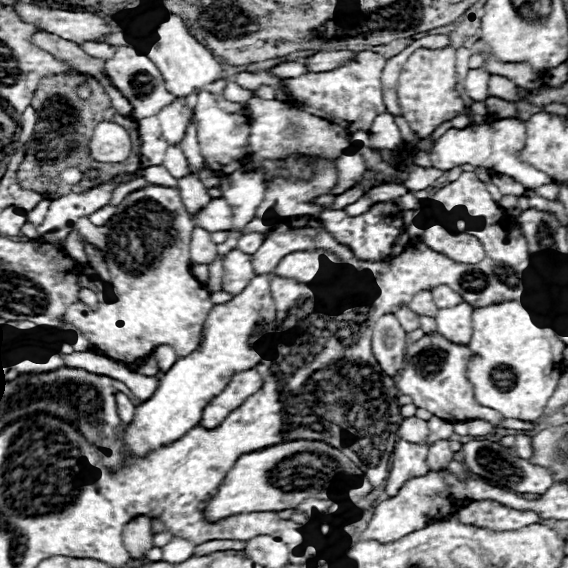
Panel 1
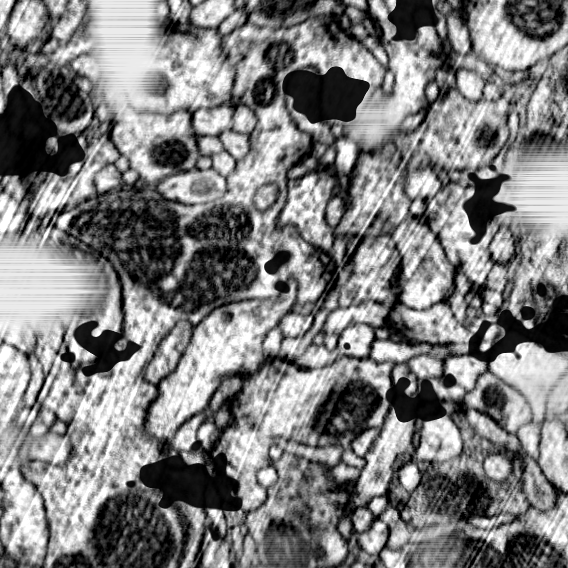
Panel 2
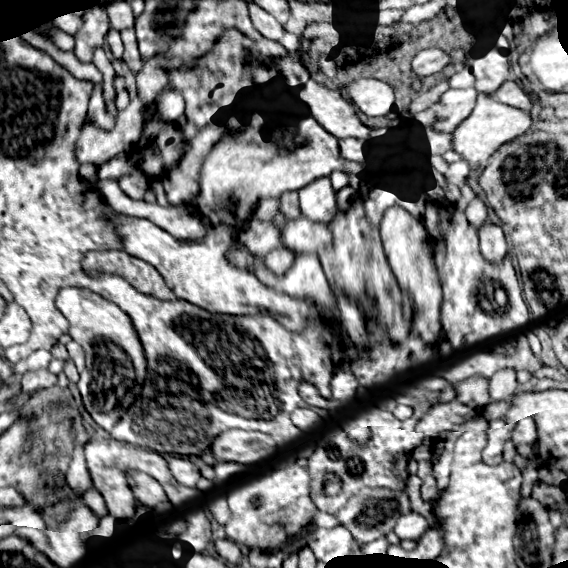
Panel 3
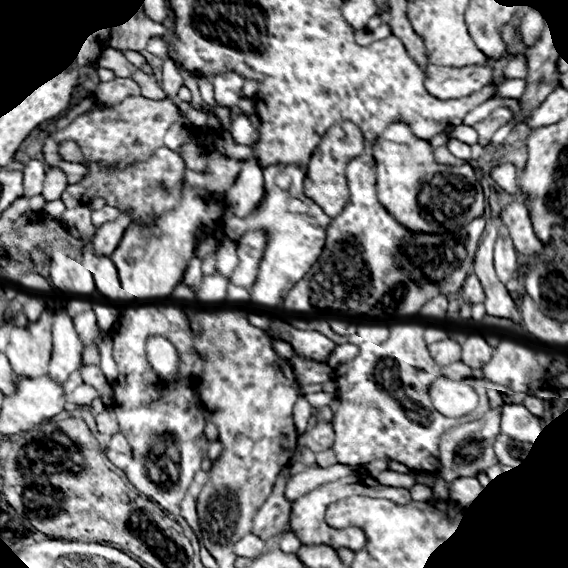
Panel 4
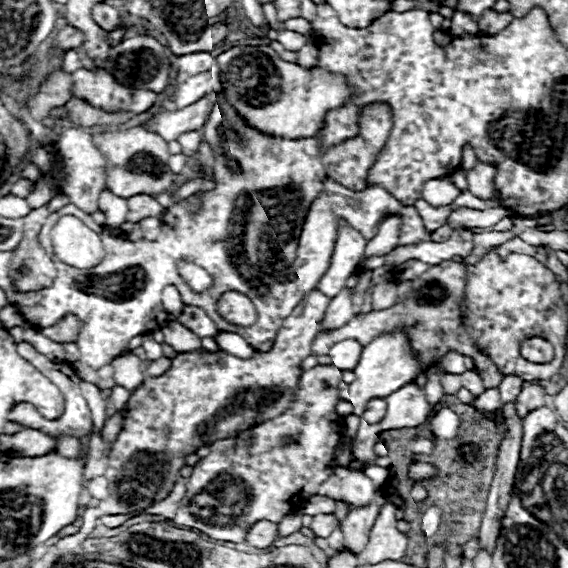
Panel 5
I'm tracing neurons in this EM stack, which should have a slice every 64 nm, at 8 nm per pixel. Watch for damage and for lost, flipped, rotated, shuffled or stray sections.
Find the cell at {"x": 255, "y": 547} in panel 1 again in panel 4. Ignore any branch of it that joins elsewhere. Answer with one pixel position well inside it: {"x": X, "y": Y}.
{"x": 455, "y": 82}

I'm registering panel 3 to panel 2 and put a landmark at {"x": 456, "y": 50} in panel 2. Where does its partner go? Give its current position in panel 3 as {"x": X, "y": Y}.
{"x": 493, "y": 422}

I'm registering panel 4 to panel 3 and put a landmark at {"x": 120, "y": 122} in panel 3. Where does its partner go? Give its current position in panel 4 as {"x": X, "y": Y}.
{"x": 199, "y": 98}

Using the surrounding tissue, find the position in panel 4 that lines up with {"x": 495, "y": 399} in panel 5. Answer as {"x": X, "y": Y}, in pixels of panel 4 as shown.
{"x": 50, "y": 209}

